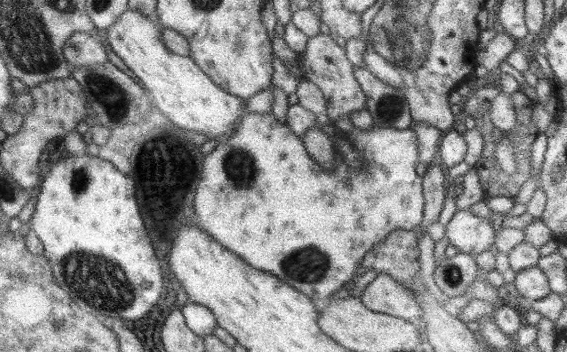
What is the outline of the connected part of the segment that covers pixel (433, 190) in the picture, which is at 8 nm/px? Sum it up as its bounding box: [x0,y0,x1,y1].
[419,162,446,233]

